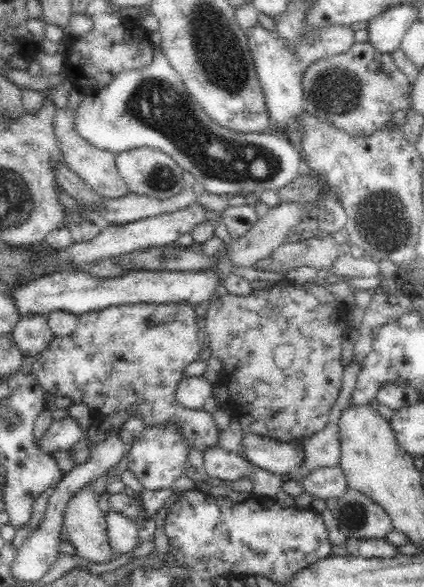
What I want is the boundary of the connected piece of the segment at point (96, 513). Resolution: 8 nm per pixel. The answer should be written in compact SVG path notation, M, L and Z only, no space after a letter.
M91 486L73 494L63 516L63 524L77 556L89 562L109 562L116 555L110 546L106 529L106 514L98 505Z

